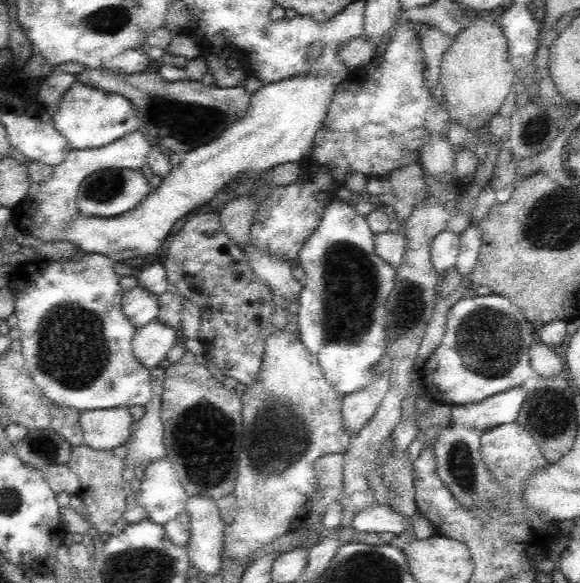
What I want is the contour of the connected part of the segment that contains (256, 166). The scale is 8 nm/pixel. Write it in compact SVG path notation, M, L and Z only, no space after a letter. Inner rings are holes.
M347 71L339 72L336 76L299 76L263 83L256 92L252 93L250 104L243 117L231 124L231 127L224 129L218 138L196 147L191 150L191 153L183 153L180 163L172 166L159 186L151 190L141 203L117 217L89 217L80 213L64 229L64 239L74 243L79 251L85 254L107 255L111 257L112 262L157 253L178 219L193 211L195 207L209 202L219 191L227 189L229 183L237 177L241 177L244 173L255 175L281 163L295 163L295 161L301 163L311 153L316 133L321 129L337 85L343 81L346 73Z

